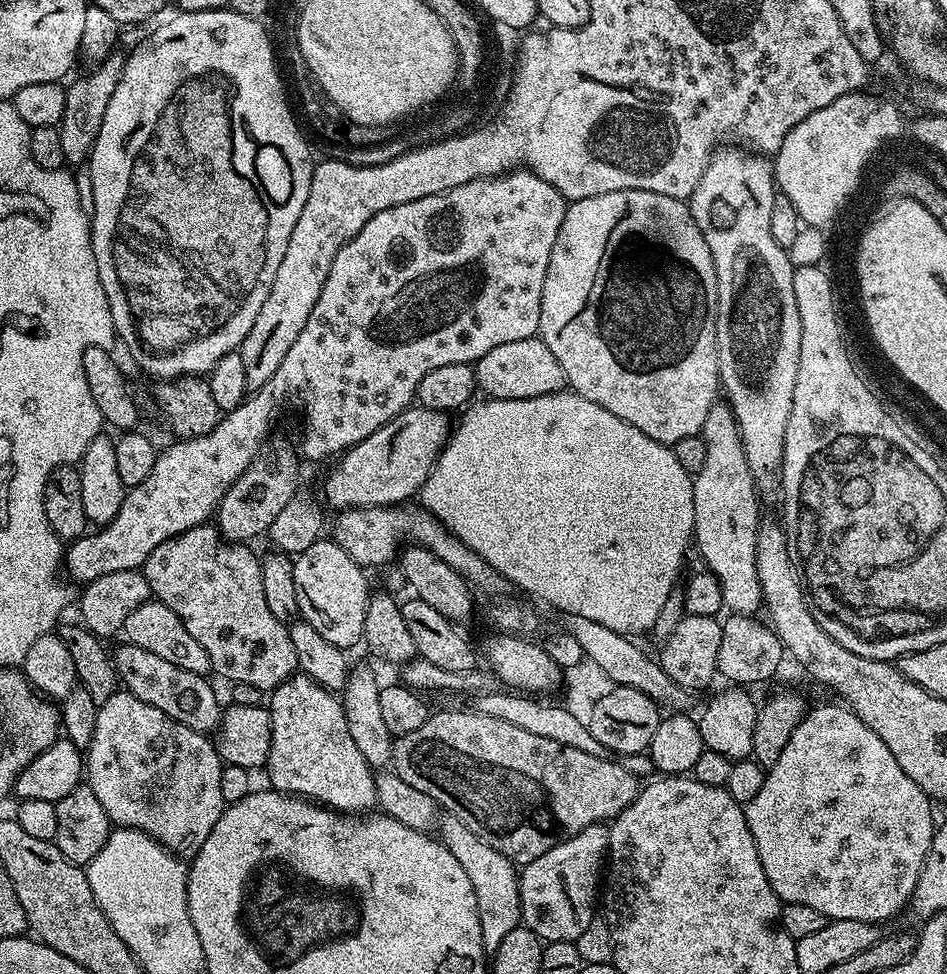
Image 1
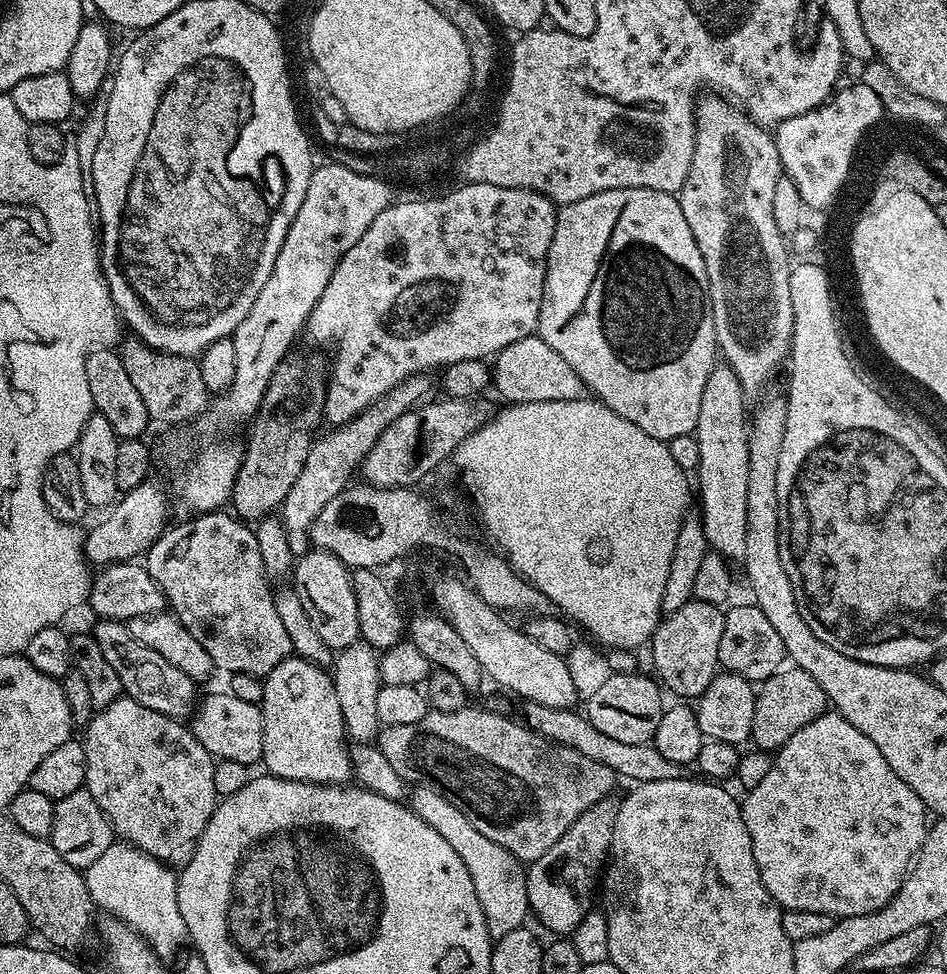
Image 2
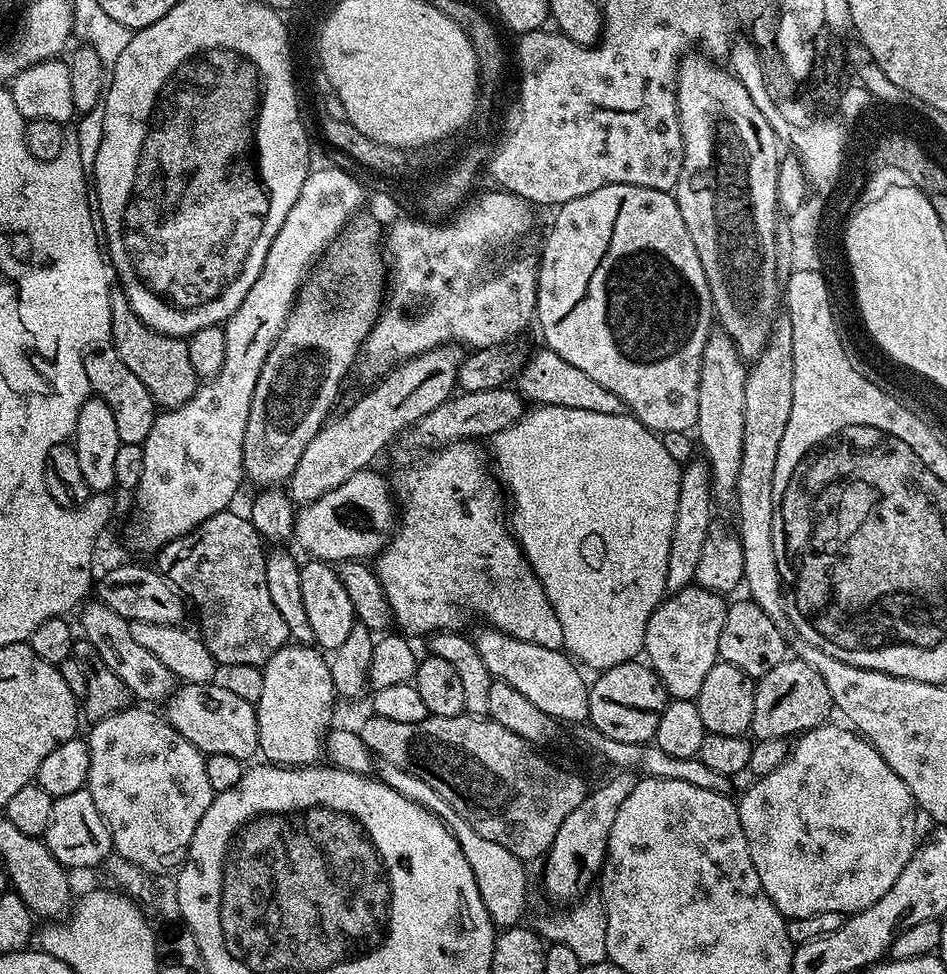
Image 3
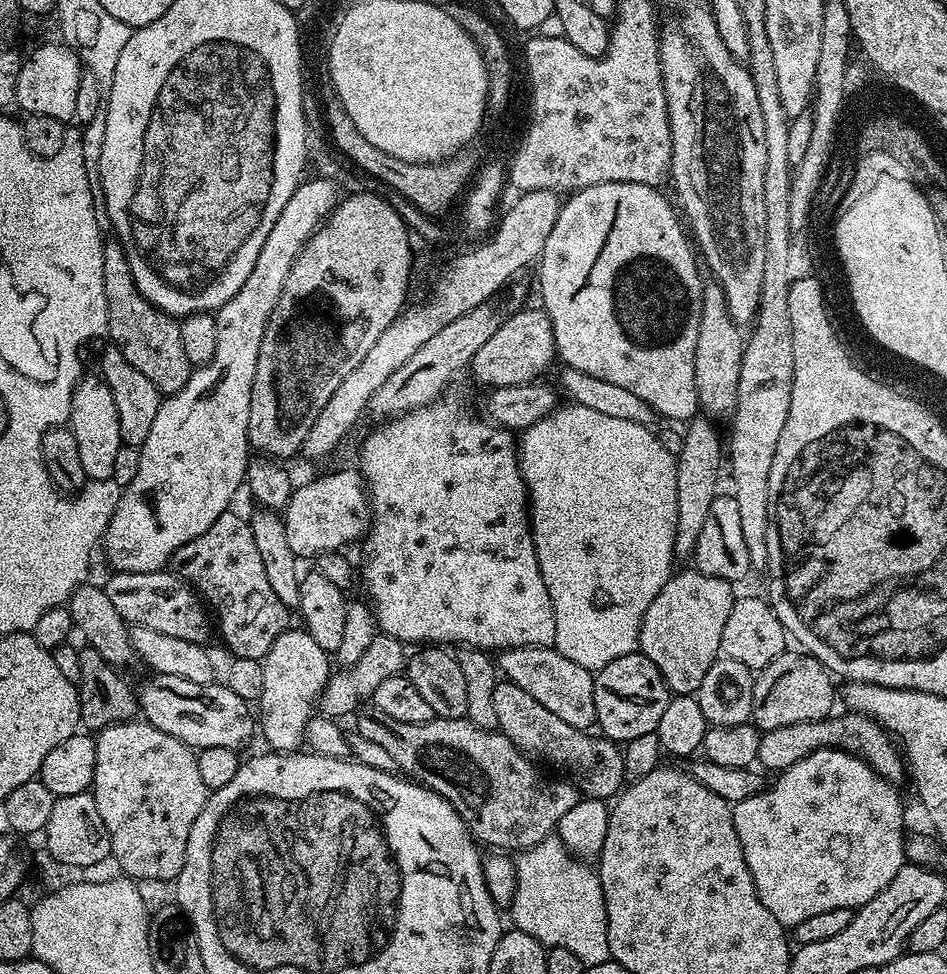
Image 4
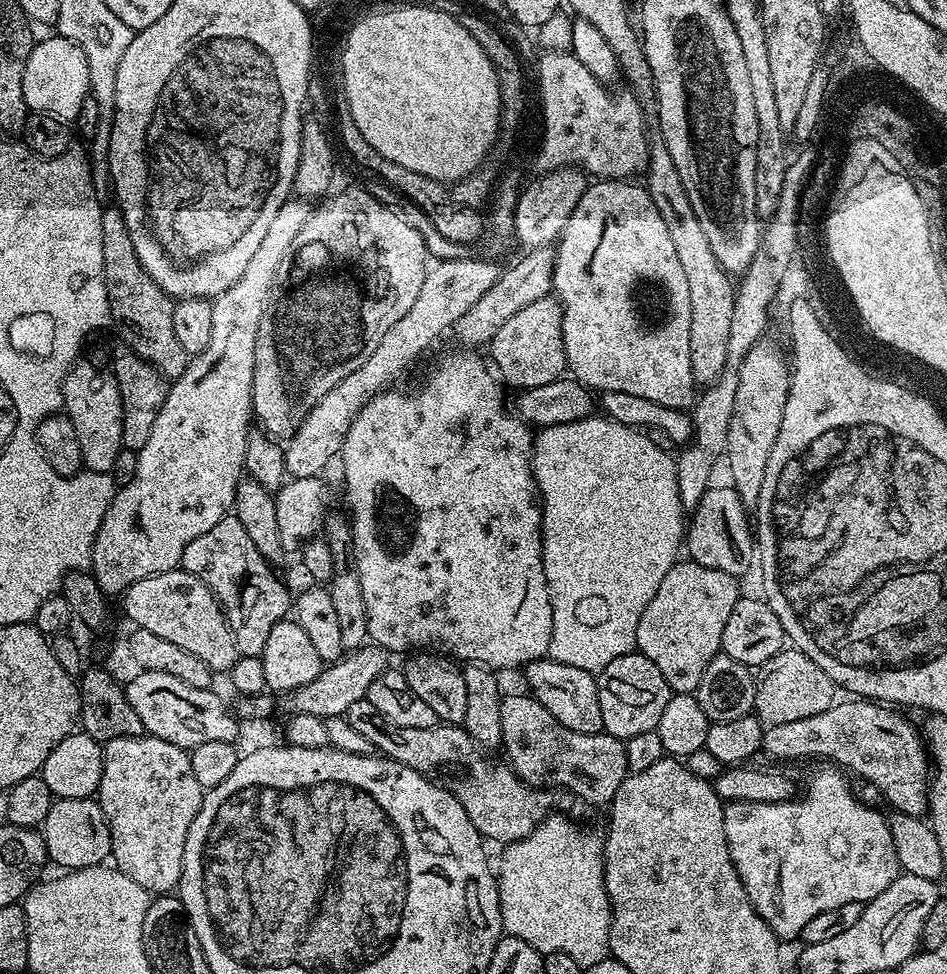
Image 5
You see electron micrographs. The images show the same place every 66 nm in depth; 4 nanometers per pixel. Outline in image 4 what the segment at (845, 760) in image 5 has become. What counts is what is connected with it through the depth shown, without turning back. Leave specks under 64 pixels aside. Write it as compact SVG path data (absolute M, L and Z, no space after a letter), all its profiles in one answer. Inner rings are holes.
M848 710L843 714L845 716L832 714L823 720L798 722L794 726L778 726L778 730L763 733L758 742L759 767L776 774L794 762L806 758L814 750L841 748L844 752L855 752L886 781L897 782L896 780L902 779L903 776L905 779L906 761L888 731L878 721L870 716L863 716L860 712Z

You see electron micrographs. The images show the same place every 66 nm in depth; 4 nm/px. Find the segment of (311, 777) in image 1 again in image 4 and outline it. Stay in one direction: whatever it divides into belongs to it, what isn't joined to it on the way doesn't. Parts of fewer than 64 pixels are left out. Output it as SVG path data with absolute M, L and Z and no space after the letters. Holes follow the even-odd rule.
M289 626L285 628L282 634L278 634L278 638L274 638L274 646L270 646L270 650L264 655L262 661L264 669L262 670L263 675L263 685L262 685L262 694L260 695L258 701L258 707L260 707L260 712L258 708L258 732L264 735L264 740L268 743L267 747L273 752L294 752L297 751L305 743L304 731L306 726L310 722L310 718L314 715L314 709L317 707L320 695L322 690L326 686L328 677L330 675L330 667L328 668L328 660L330 664L329 653L322 650L322 646L318 646L318 642L314 642L314 638L310 638L310 634L304 631L303 627L300 626Z

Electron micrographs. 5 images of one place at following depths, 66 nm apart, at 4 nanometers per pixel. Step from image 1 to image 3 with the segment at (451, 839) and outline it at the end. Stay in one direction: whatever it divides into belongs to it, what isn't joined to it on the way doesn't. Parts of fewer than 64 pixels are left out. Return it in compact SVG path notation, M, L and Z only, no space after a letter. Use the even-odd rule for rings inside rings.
M377 759L374 764L375 775L385 784L404 798L410 798L418 806L430 810L441 822L448 827L449 832L456 835L458 846L462 846L462 854L466 854L466 860L470 862L470 870L474 870L474 882L478 882L478 894L482 894L482 906L486 906L486 914L490 914L492 923L497 929L515 928L521 923L524 911L528 908L528 872L525 861L519 860L506 846L498 846L498 842L490 842L490 838L482 838L438 790L434 790L428 783L422 782L414 774L406 774L402 766L394 766L394 762L386 762Z

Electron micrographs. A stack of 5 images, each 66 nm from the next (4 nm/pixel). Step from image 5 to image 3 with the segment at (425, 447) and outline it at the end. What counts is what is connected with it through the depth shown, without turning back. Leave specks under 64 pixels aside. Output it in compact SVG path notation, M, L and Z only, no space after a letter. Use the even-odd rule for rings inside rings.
M456 440L444 448L425 455L428 457L421 464L416 464L413 468L408 468L396 476L397 482L400 483L397 488L396 485L394 488L394 496L398 501L398 523L395 525L388 543L384 545L384 549L374 560L374 571L376 577L380 579L382 590L390 604L395 627L400 627L397 629L409 638L417 638L416 636L428 638L441 630L459 629L464 626L460 624L466 623L471 616L481 616L485 625L494 627L499 632L505 632L515 640L534 642L534 646L546 646L546 650L563 649L562 622L558 622L558 614L554 614L552 605L548 603L543 583L532 573L524 551L521 550L519 542L506 523L506 500L502 495L502 485L495 475L490 474L490 464L486 459L485 449L483 452L479 448L480 446L479 443L470 440Z

